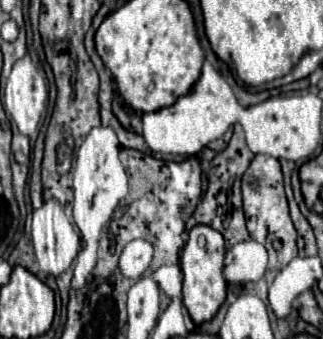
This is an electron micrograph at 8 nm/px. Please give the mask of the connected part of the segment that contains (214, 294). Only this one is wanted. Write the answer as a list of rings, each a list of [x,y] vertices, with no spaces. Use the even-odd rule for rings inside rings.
[[[195,225],[189,231],[189,239],[181,251],[181,273],[183,273],[183,305],[187,307],[191,319],[195,323],[205,323],[215,317],[219,307],[225,301],[225,291],[227,291],[227,281],[223,276],[225,258],[225,241],[221,233],[215,229],[209,229],[209,225]],[[205,237],[205,247],[199,247],[197,239]]]

